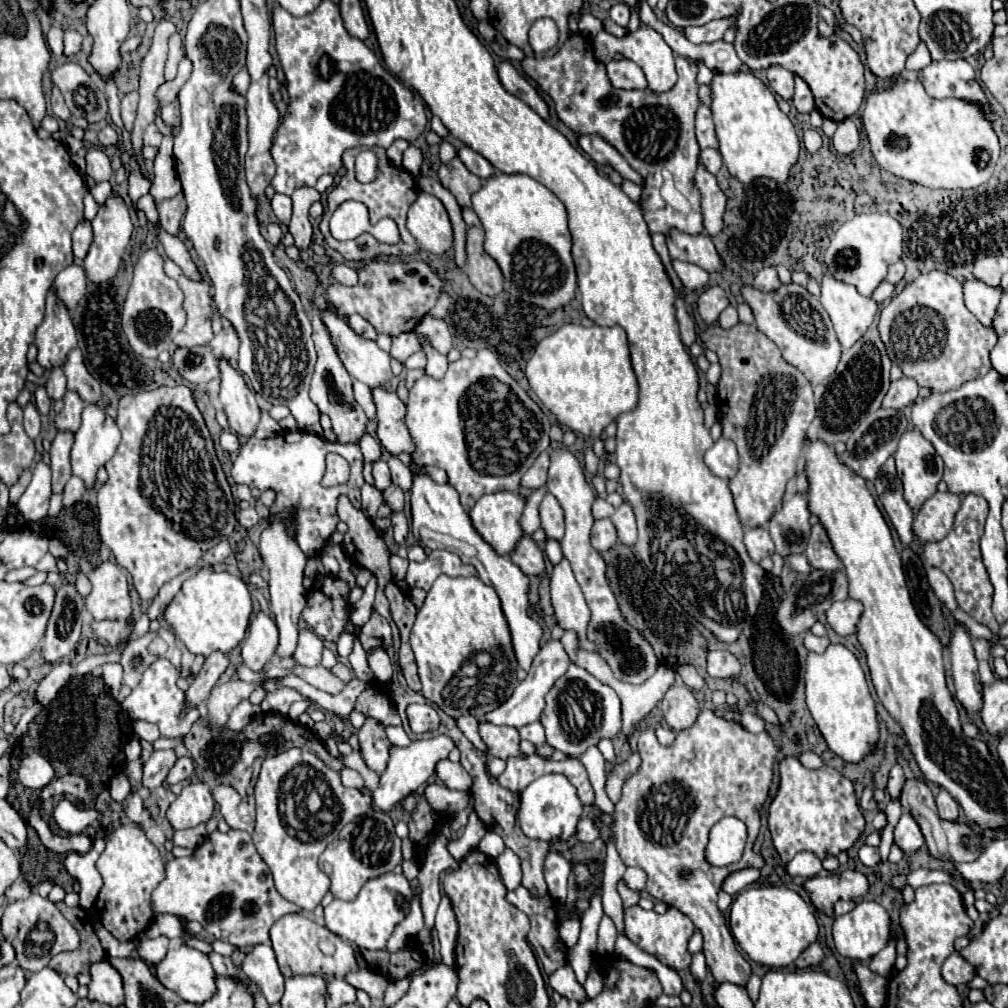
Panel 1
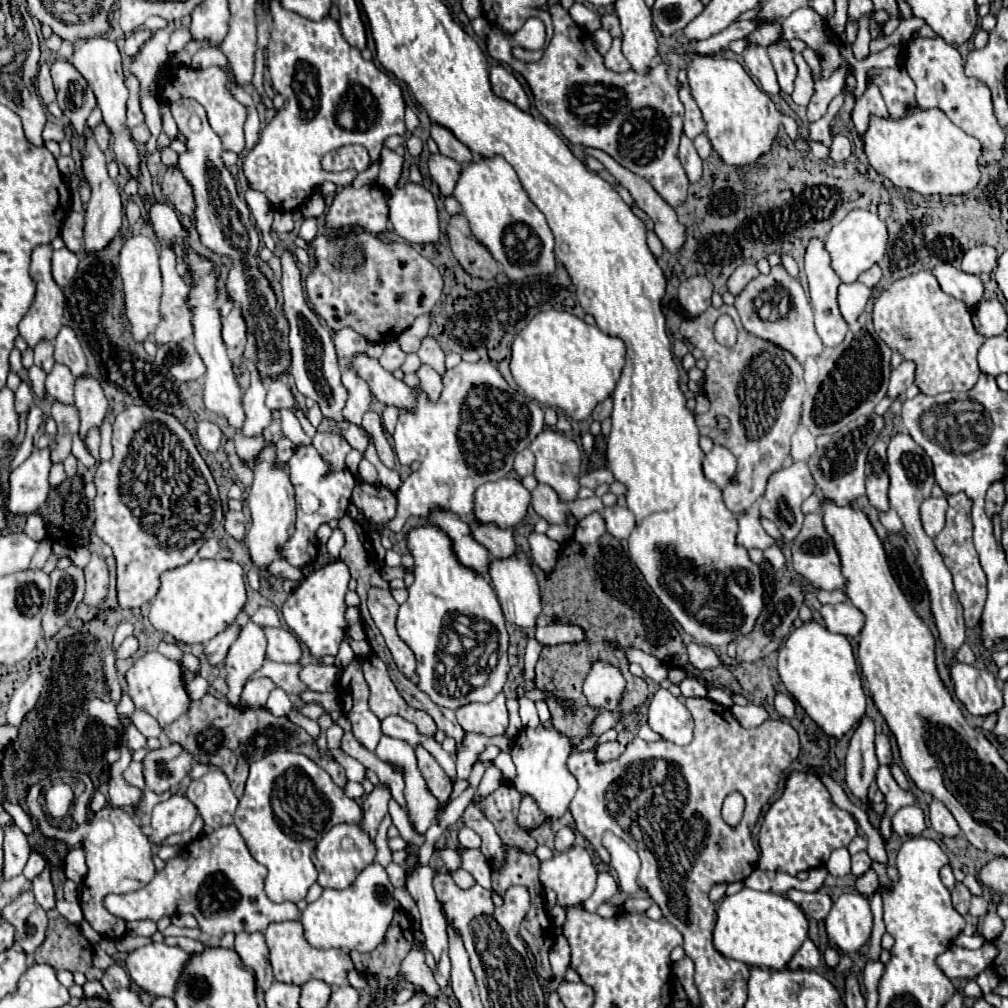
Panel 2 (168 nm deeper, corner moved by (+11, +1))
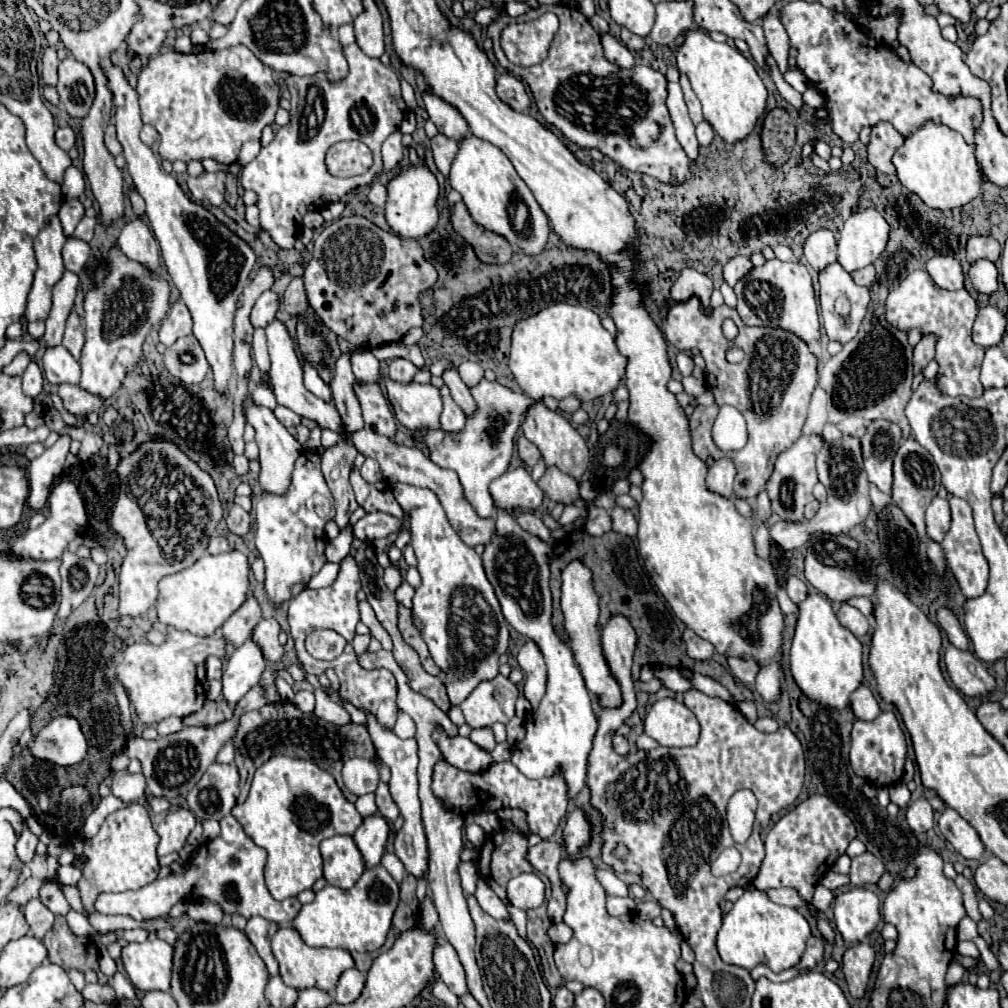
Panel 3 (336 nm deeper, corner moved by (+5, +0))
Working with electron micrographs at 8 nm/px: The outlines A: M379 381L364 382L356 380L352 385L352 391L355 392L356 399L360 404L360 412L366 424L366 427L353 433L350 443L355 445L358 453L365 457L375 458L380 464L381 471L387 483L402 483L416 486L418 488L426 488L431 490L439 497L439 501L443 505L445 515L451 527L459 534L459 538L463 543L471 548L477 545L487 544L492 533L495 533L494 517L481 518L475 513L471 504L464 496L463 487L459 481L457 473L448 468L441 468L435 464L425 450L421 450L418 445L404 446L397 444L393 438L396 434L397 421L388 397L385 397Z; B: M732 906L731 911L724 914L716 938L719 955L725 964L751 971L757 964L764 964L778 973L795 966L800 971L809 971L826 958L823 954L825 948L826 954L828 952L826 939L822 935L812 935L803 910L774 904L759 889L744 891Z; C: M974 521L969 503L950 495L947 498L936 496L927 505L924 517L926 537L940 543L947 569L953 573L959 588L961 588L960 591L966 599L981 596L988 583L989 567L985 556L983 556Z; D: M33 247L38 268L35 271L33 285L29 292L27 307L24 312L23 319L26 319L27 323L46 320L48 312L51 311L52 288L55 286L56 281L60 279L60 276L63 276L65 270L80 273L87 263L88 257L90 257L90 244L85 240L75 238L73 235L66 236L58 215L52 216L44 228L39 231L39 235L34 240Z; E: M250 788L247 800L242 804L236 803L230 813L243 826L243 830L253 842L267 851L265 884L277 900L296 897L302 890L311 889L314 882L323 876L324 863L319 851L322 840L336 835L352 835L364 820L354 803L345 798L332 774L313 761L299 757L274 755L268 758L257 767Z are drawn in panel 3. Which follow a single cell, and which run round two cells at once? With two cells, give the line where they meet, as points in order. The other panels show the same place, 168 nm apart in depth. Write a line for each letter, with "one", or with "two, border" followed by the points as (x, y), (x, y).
A: two, border (366, 427), (370, 426), (378, 433), (387, 435), (392, 439)
B: two, border (812, 935), (806, 941), (804, 951), (797, 965)
C: two, border (946, 498), (951, 519), (940, 543)
D: two, border (66, 236), (61, 249), (61, 257), (65, 269)
E: one

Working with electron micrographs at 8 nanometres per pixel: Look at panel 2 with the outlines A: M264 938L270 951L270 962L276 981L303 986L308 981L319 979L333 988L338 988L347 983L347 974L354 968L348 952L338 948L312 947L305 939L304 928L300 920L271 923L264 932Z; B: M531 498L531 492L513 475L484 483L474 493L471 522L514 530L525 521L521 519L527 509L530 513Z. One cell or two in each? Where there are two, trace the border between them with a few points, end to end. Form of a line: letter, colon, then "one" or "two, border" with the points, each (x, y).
A: one
B: one

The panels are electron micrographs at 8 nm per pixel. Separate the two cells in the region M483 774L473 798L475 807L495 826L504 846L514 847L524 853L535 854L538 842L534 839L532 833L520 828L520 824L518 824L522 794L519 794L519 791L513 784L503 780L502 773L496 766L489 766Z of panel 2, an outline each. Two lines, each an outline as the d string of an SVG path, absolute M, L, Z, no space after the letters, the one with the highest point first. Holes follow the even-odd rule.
M489 766L483 774L473 798L474 803L483 801L487 795L490 795L493 791L499 789L504 781L501 771L499 771L496 766Z
M503 781L500 786L483 801L474 803L475 807L495 826L504 846L535 854L538 842L532 833L520 828L518 824L522 794L511 783Z

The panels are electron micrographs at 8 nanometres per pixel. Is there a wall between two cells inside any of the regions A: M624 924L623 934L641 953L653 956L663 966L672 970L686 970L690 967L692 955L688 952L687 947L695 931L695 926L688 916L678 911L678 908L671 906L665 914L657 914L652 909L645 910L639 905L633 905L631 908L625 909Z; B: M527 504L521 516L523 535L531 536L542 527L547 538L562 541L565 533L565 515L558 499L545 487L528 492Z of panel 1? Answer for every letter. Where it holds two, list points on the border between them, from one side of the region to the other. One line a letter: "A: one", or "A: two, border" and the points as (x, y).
A: one
B: two, border (547, 492), (539, 501), (538, 506), (541, 526)

